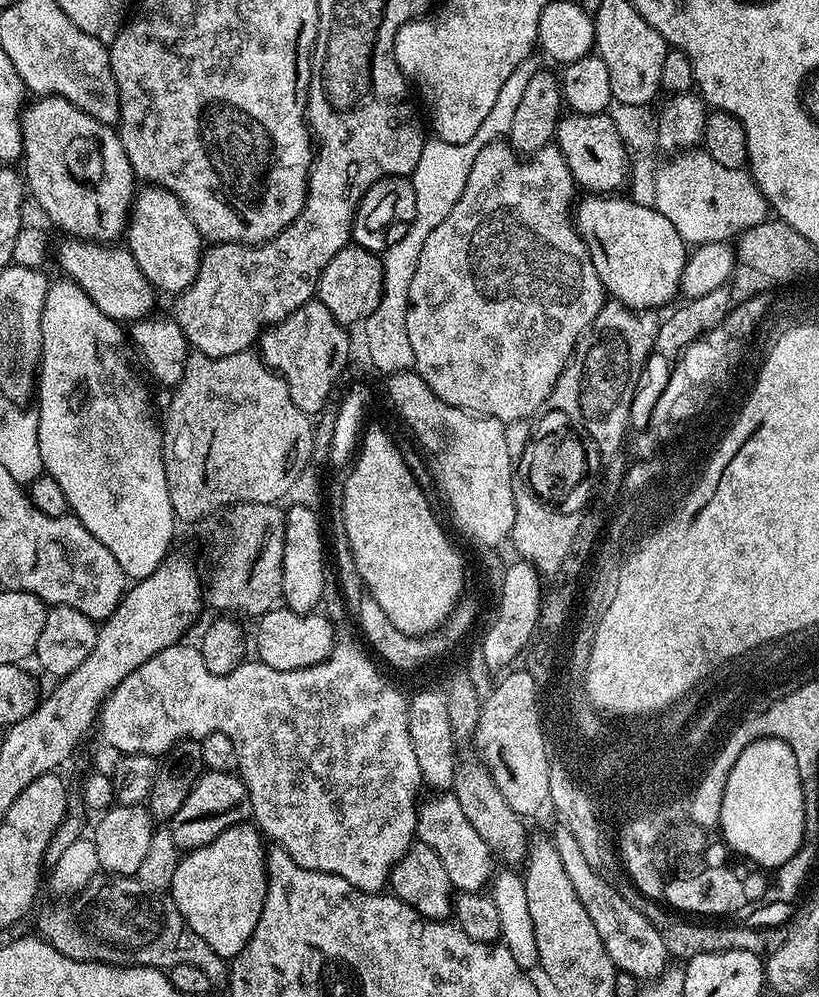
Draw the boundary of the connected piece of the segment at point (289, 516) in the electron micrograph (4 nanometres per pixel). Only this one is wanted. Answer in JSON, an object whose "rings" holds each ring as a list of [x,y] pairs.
{"rings":[[[293,503],[285,511],[286,546],[282,562],[283,603],[292,612],[312,614],[321,607],[323,574],[326,569],[326,532],[320,529],[320,516],[315,507]]]}

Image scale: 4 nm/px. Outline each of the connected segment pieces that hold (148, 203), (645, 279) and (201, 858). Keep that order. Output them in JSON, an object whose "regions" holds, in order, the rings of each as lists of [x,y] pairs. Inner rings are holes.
{"regions":[[[[155,186],[145,189],[145,192],[144,189],[137,191],[132,201],[126,229],[126,247],[153,288],[161,293],[182,293],[191,286],[198,274],[202,255],[200,231],[175,194]]],[[[588,194],[584,201],[574,208],[574,223],[581,234],[593,232],[596,235],[595,246],[589,247],[588,253],[598,270],[598,278],[604,284],[605,293],[613,300],[628,308],[637,310],[660,310],[663,304],[671,305],[680,291],[680,279],[688,261],[689,245],[674,230],[670,218],[666,218],[655,206],[639,204],[636,200],[623,200],[620,194]]],[[[248,822],[234,824],[222,834],[218,834],[214,842],[187,853],[176,865],[170,889],[170,896],[176,903],[175,911],[184,919],[189,930],[198,934],[198,938],[202,938],[202,942],[206,942],[210,950],[225,958],[234,958],[248,945],[248,940],[254,934],[258,918],[264,909],[265,851],[260,848],[261,833],[251,823],[249,824]]]]}

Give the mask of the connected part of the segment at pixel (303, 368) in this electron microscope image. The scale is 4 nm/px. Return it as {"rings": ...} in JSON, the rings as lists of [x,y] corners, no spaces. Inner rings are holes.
{"rings":[[[313,298],[305,302],[298,310],[294,310],[294,314],[290,314],[276,324],[269,324],[260,333],[259,355],[263,356],[265,363],[275,369],[286,382],[290,390],[290,398],[294,398],[294,406],[298,406],[298,410],[313,414],[329,403],[328,395],[331,394],[336,379],[343,374],[344,367],[348,364],[348,336],[344,332],[347,332],[345,325],[336,321],[334,314],[330,314],[330,310],[322,306],[320,299]]]}

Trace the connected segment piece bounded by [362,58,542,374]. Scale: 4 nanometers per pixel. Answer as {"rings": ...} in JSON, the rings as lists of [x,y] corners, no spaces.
{"rings":[[[536,58],[523,60],[506,78],[502,90],[498,94],[498,102],[494,102],[494,110],[484,119],[484,127],[474,134],[471,144],[447,144],[439,138],[432,138],[425,143],[422,158],[418,158],[418,166],[410,177],[414,186],[416,199],[416,217],[406,230],[406,234],[388,251],[383,253],[384,289],[378,302],[378,310],[363,321],[364,340],[368,343],[368,356],[372,364],[383,374],[407,372],[414,365],[414,350],[410,347],[410,334],[406,334],[406,314],[408,313],[408,295],[410,294],[410,278],[414,278],[414,266],[418,262],[418,254],[422,254],[422,242],[430,238],[434,226],[438,226],[454,210],[454,202],[462,194],[466,186],[466,178],[470,174],[472,160],[479,154],[481,146],[499,141],[507,137],[510,122],[514,122],[514,114],[522,102],[522,94],[530,83],[530,78],[541,71],[542,64]]]}

